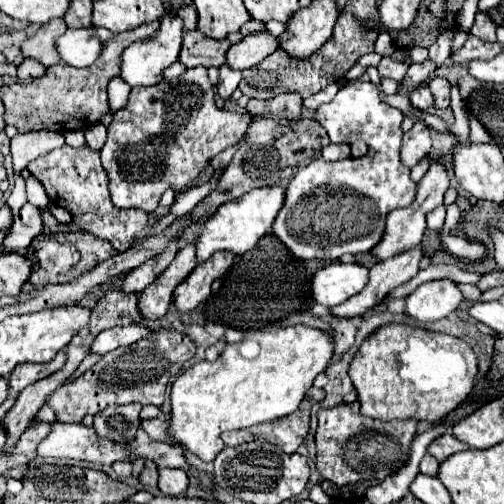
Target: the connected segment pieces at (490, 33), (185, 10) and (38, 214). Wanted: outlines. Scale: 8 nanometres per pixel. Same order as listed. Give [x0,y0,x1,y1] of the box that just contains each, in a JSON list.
[[470,12,496,44],[177,5,196,32],[4,204,42,252]]

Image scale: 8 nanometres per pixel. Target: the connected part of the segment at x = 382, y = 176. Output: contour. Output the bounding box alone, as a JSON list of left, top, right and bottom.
[272,80,416,260]

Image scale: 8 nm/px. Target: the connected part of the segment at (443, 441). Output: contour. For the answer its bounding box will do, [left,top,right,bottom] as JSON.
[428,434,468,462]

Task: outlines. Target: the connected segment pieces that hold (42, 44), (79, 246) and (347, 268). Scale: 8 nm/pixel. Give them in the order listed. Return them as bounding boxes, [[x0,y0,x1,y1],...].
[[20,18,66,66],[58,232,118,276],[310,264,368,308]]

